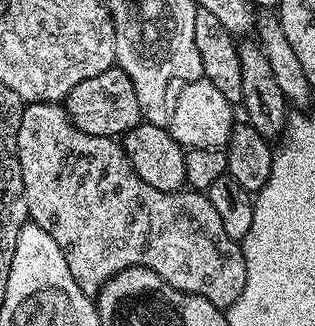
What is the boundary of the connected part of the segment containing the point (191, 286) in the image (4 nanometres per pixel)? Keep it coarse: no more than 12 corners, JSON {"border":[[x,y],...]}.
{"border":[[60,103],[18,125],[28,218],[84,295],[127,267],[227,309],[244,253]]}

